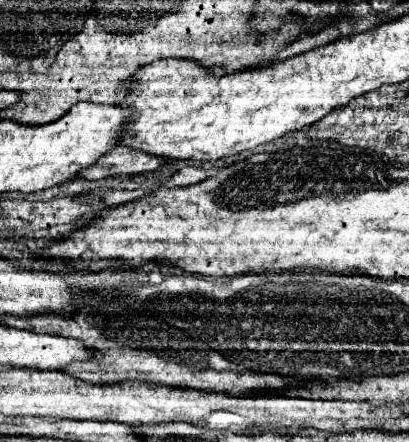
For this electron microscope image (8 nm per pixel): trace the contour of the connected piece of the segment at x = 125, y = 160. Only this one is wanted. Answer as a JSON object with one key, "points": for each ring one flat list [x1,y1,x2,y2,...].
{"points":[[117,145,115,149,105,153,97,163,79,171,77,177,83,177,87,181,97,181,115,175,155,171,163,163,165,161,159,161,159,157,147,157,145,153,131,153,129,149,123,149,123,145]]}

